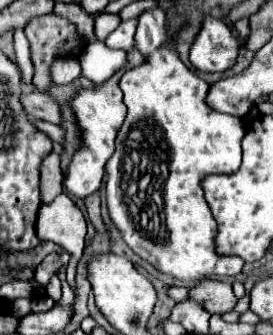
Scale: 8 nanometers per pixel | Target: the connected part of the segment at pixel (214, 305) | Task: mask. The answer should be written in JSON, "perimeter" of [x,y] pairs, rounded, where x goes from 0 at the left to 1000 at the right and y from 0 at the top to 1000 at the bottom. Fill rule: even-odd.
{"perimeter":[[[747,839],[696,863],[689,893],[740,910],[762,934],[828,934],[872,899],[835,839]]]}

